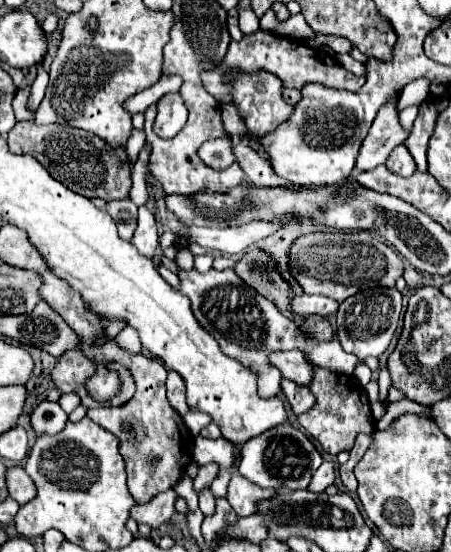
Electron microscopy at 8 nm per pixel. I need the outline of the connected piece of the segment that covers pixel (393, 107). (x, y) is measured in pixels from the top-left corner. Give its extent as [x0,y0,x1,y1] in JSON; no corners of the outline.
[357,96,409,170]

